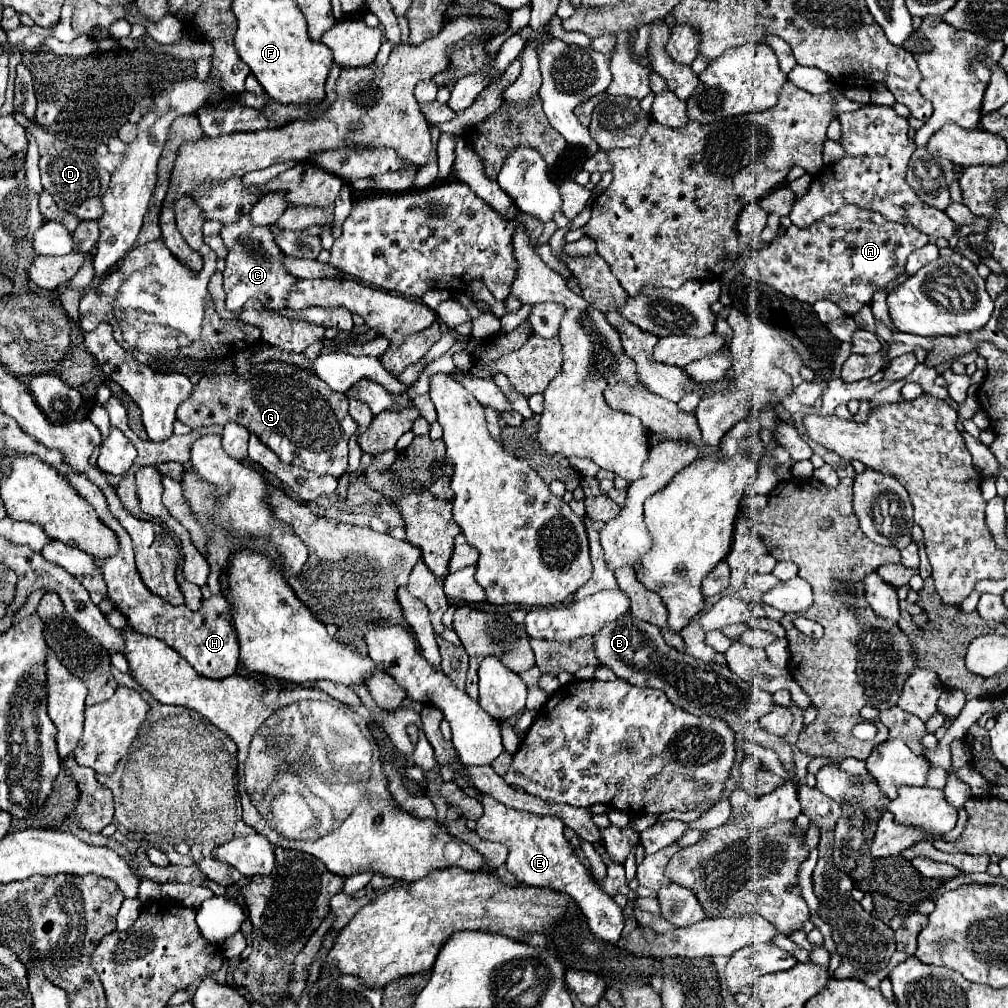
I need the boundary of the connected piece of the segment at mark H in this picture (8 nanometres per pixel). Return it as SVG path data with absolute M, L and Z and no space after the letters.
M67 477L67 479L81 493L81 497L93 505L99 519L119 537L117 553L103 559L101 569L103 569L103 579L107 583L107 595L115 603L115 609L125 615L127 625L141 635L165 641L169 647L181 653L189 661L189 665L203 677L225 679L225 677L235 675L237 665L239 665L239 639L231 623L231 611L227 609L229 607L227 599L223 595L213 595L211 599L203 601L203 605L197 611L187 609L185 605L175 607L169 601L159 599L159 595L151 593L141 581L135 561L133 561L131 537L107 509L107 501L101 489L97 485L91 485L87 477Z

